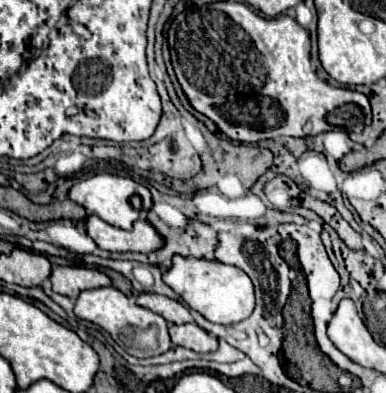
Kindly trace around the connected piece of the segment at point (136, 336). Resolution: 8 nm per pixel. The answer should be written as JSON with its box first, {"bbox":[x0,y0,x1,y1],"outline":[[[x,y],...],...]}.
{"bbox":[75,287,171,357],"outline":[[[99,287],[83,291],[75,303],[75,315],[109,331],[113,341],[119,343],[133,357],[157,357],[171,349],[171,339],[167,333],[165,319],[149,309],[139,307],[137,303],[133,303],[133,299],[129,299],[115,287]]]}

